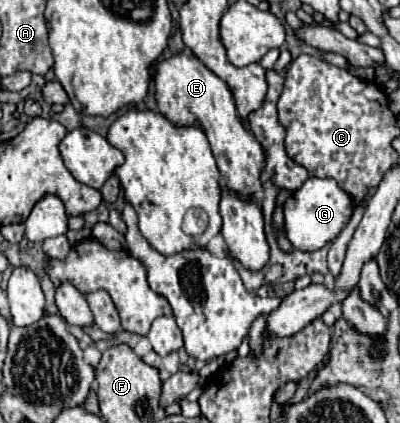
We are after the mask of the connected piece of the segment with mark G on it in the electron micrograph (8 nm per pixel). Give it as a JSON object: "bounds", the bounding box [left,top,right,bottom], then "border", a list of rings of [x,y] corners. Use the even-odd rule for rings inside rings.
{"bounds":[284,179,354,251],"border":[[[308,179],[298,191],[294,191],[284,203],[284,231],[288,241],[298,251],[318,251],[346,227],[354,211],[354,201],[338,187],[334,179]]]}

